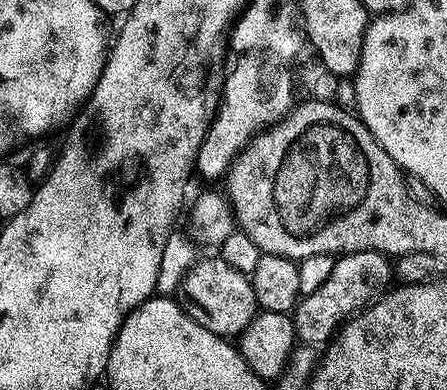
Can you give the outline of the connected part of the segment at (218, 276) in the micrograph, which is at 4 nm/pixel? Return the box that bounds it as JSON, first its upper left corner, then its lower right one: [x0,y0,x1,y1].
[178,255,258,338]

